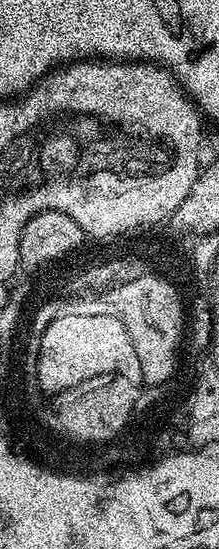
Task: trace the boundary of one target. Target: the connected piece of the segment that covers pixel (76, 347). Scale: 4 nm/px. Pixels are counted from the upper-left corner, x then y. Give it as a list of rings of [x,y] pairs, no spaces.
[[[55,314],[42,340],[36,343],[37,386],[48,393],[62,392],[70,383],[85,381],[99,370],[111,370],[118,365],[131,373],[140,372],[136,353],[128,353],[126,331],[115,319],[64,319]]]

